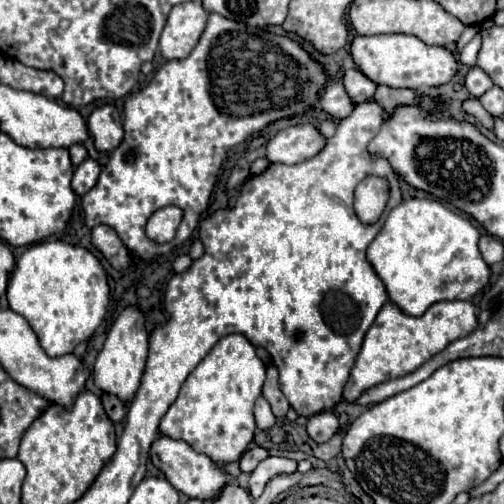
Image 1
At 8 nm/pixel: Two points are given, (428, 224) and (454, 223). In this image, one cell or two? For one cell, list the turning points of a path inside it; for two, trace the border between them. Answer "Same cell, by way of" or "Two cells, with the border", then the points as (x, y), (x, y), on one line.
Same cell, by way of (441, 221)

